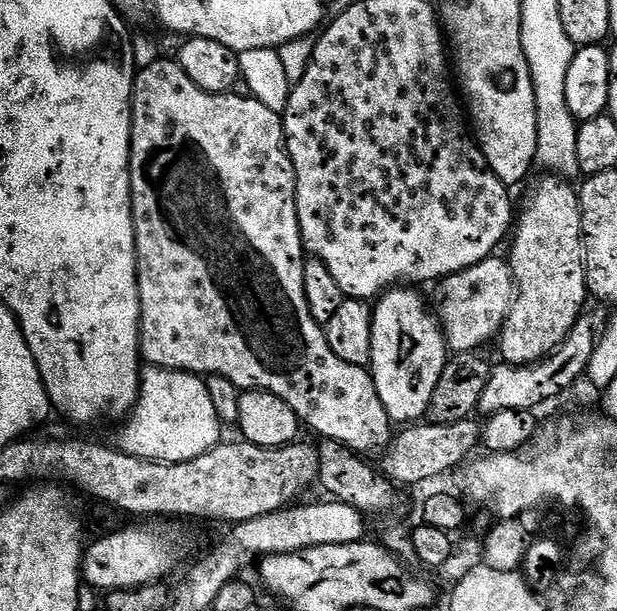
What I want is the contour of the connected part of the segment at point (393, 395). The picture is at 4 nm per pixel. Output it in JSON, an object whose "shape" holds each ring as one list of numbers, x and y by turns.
{"shape":[[391,288,377,299,372,310,372,356,369,371,374,376,376,392,388,412,391,423,414,424,427,417,440,372,448,361,448,347,439,323,422,307,422,298,410,288]]}

